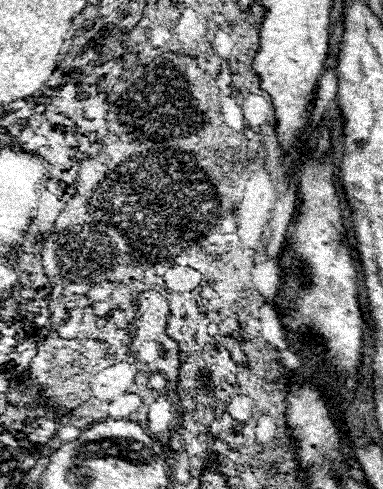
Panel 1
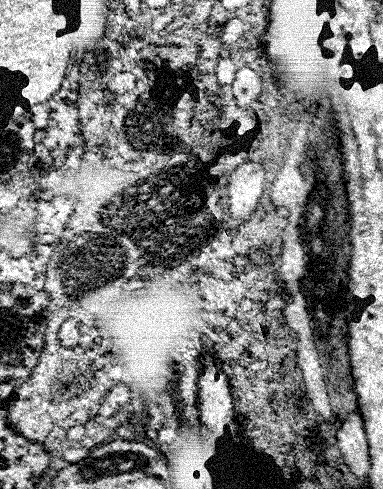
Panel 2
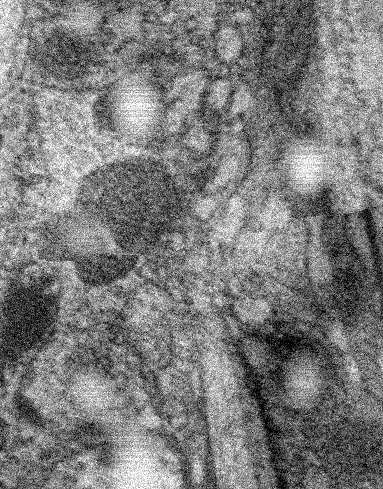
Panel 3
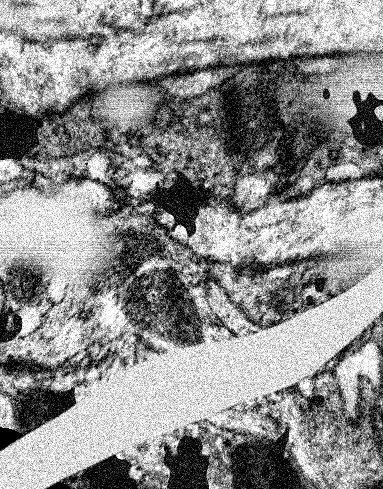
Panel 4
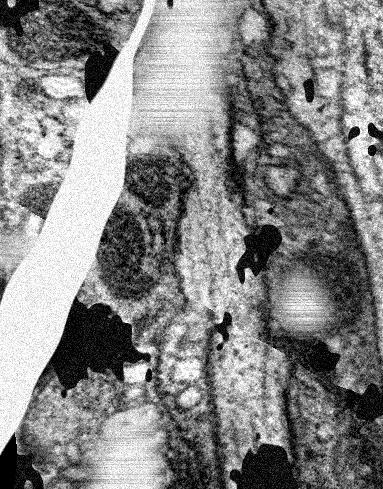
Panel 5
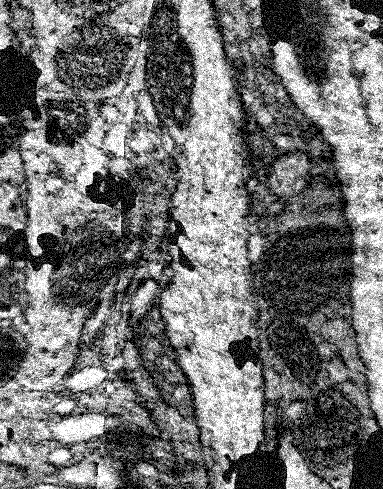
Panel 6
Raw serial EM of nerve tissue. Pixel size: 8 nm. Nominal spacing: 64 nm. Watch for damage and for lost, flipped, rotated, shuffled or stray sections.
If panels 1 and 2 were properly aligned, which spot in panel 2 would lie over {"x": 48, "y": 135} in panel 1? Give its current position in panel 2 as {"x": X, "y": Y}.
{"x": 63, "y": 149}

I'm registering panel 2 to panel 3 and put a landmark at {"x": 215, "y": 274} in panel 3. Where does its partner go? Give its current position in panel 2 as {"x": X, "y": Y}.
{"x": 212, "y": 289}

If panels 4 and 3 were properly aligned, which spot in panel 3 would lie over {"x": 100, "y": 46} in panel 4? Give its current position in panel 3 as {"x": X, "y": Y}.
{"x": 347, "y": 148}

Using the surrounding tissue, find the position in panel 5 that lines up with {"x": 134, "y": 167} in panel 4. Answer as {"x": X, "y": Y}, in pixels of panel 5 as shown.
{"x": 245, "y": 175}

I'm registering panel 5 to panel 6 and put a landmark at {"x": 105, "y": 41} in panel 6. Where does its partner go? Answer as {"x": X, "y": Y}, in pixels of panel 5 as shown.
{"x": 74, "y": 18}

